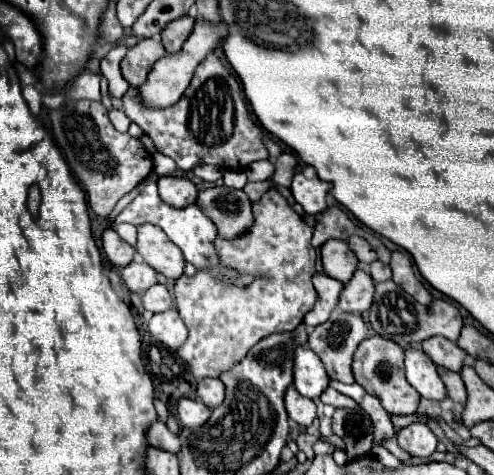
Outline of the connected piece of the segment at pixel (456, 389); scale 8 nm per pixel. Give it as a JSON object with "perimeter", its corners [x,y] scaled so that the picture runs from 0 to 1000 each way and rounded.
{"perimeter":[[[895,771],[887,775],[887,787],[891,787],[891,796],[895,796],[895,804],[899,804],[903,821],[907,821],[907,838],[939,851],[943,846],[943,817],[939,817],[939,804],[935,804],[931,787],[911,783],[911,779],[895,775]]]}

